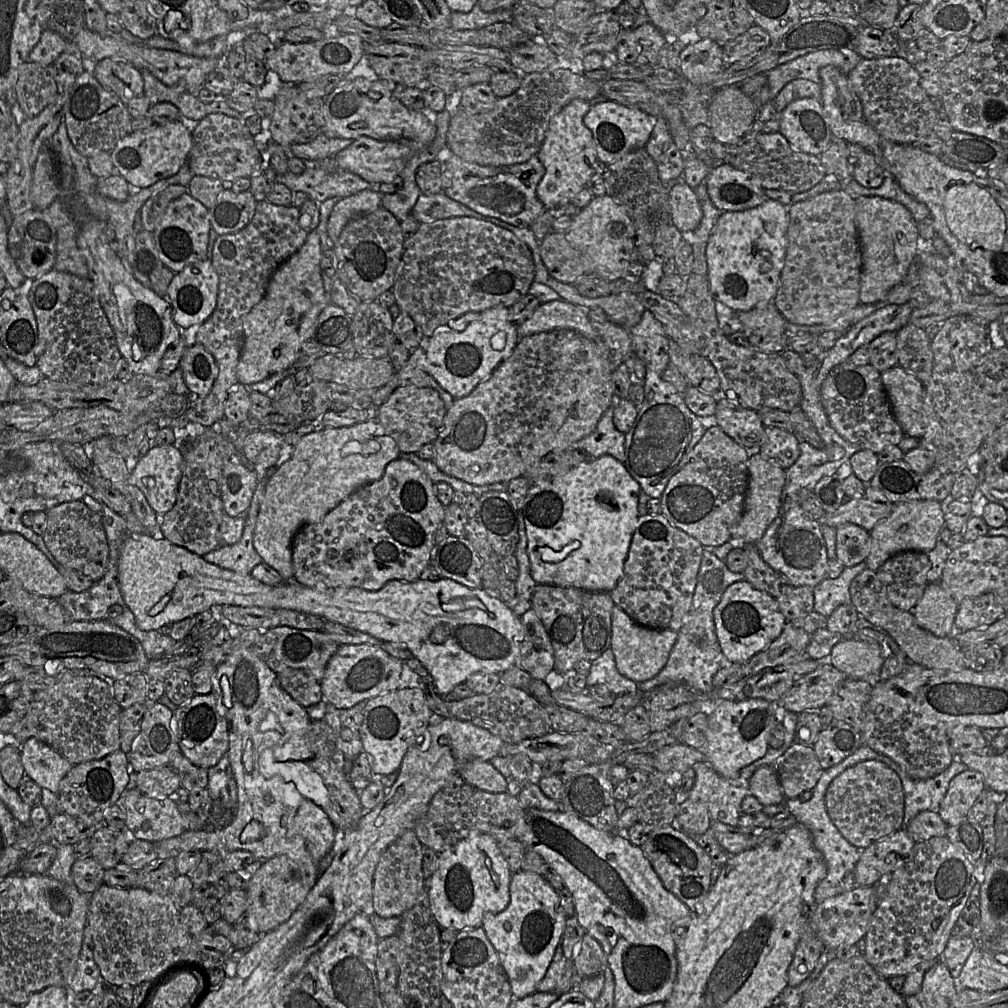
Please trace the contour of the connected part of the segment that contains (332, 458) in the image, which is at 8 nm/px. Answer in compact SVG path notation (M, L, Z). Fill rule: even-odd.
M373 416L362 423L340 428L319 427L302 436L293 447L291 457L267 480L253 532L253 546L264 563L274 568L286 581L293 581L292 543L298 530L305 524L319 522L325 514L358 488L379 480L389 462L399 458L396 442L385 433Z

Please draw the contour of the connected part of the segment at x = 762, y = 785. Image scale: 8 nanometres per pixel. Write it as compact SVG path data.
M761 766L754 772L749 791L763 806L784 804L785 796L776 769L771 766Z

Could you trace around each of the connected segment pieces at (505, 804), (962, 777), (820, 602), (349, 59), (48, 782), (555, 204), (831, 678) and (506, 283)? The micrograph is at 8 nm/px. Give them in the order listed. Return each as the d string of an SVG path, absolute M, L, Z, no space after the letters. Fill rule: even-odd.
M455 775L435 793L426 813L413 830L424 847L441 853L459 841L479 833L489 834L498 842L516 838L520 834L524 812L517 797L507 792L480 790L460 775Z
M967 769L950 782L941 802L938 814L949 825L955 825L967 818L977 798L987 789L981 773Z
M865 561L844 567L837 578L826 578L813 587L814 610L828 618L838 606L851 604L850 584L866 567Z
M346 33L313 42L283 41L265 60L265 64L268 70L278 73L284 84L297 84L312 82L326 75L348 73L363 54L363 40L357 35Z
M29 738L20 746L25 775L57 794L61 780L74 766L44 742Z
M572 100L549 125L542 146L537 154L545 167L545 175L537 186L537 196L547 210L556 210L583 190L596 173L597 152L592 132L584 123L584 118L591 108L591 103L584 100Z
M824 662L814 671L799 677L776 704L797 714L808 710L818 711L829 702L847 676L830 662Z
M451 217L420 223L415 233L407 235L397 277L391 291L401 312L407 313L429 338L435 329L468 312L482 312L492 307L510 308L528 294L535 279L535 264L528 246L512 232L472 217Z

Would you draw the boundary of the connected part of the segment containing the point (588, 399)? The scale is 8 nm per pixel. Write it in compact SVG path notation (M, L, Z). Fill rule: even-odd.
M558 329L519 339L511 356L504 360L491 375L481 382L469 395L455 399L446 411L441 429L434 444L433 463L437 468L451 477L472 485L483 486L497 482L509 482L514 478L525 476L546 454L554 450L567 450L569 446L590 435L596 428L603 413L614 401L613 371L605 343L599 338L593 341L573 330Z

